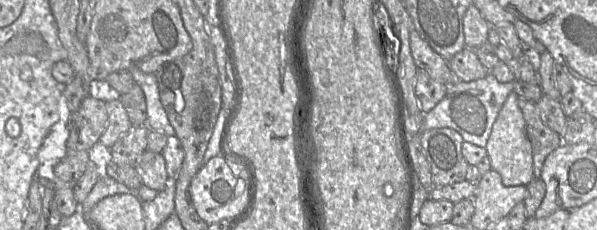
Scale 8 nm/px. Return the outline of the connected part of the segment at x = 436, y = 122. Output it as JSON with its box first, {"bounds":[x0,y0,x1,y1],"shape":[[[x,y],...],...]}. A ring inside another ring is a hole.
{"bounds":[423,72,514,147],"shape":[[[491,72],[484,78],[469,82],[455,79],[453,83],[448,85],[448,91],[444,98],[429,112],[424,113],[423,130],[448,127],[457,131],[464,141],[485,147],[498,113],[513,89],[514,82],[499,82]]]}

